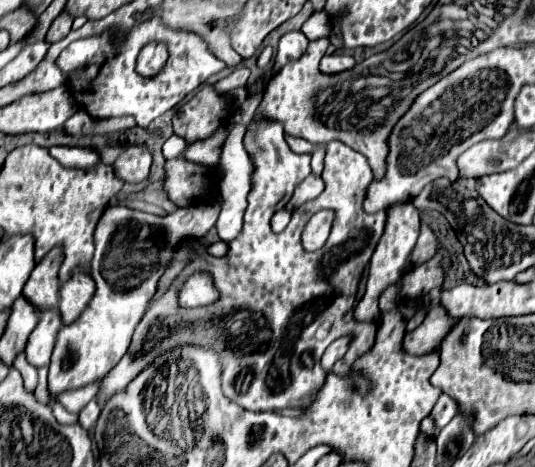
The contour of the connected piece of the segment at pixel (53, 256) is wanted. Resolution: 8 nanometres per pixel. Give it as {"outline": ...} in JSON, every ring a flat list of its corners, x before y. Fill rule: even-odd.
{"outline":[[50,250,48,256,44,256,36,268,32,270,26,286,24,296,28,296,28,302,34,302,34,306,44,312,58,306,58,268,62,264,62,250]]}

